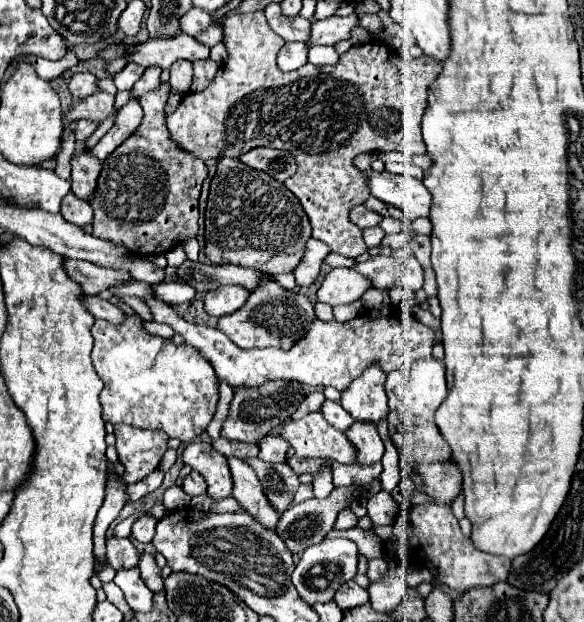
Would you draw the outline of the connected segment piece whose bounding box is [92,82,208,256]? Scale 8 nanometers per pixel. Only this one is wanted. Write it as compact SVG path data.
M162 82L154 92L140 96L138 102L144 108L142 124L104 160L92 200L92 236L110 240L112 244L124 244L138 256L164 254L174 244L196 238L198 234L198 198L208 168L170 140L164 120L168 94L170 84Z

